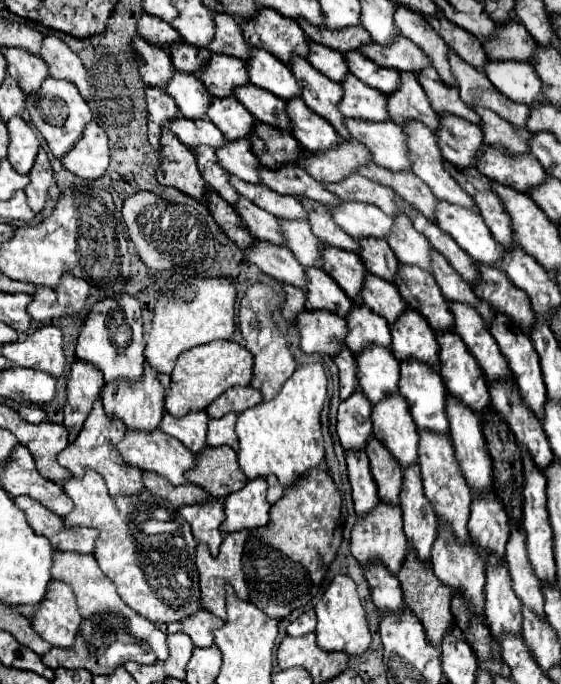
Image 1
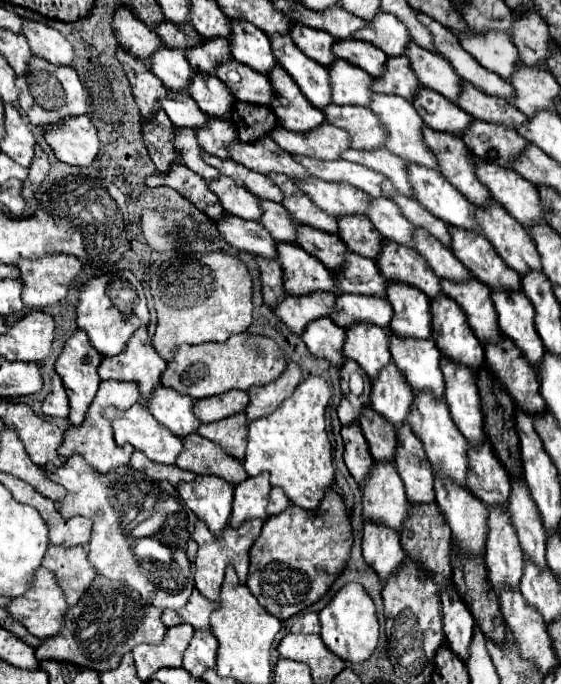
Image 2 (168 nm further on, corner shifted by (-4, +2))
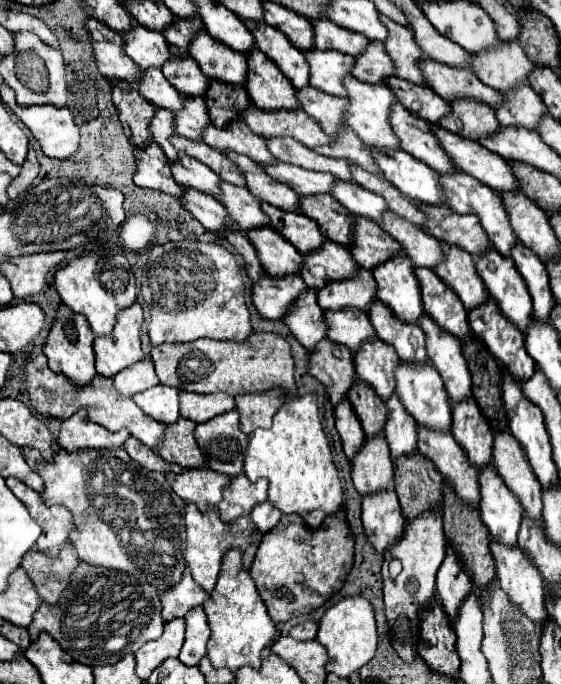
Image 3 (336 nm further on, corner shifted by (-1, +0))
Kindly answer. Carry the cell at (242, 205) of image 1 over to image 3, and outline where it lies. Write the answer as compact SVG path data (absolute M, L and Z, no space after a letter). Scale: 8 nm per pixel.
M179 153L179 159L175 163L169 161L171 167L171 175L179 185L185 187L195 187L207 195L217 195L219 193L219 175L215 175L207 165L191 159L189 155Z

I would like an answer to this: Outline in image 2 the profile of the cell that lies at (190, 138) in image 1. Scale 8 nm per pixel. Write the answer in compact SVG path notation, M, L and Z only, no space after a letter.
M168 91L168 97L164 97L158 103L162 105L166 115L174 123L174 127L178 127L178 129L182 129L182 127L202 129L204 125L208 125L206 113L202 113L198 109L198 105L192 101L192 97L188 93L172 93L172 91Z

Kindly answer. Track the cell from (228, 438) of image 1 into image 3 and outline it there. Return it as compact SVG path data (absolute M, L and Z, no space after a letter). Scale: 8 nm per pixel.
M235 409L199 423L195 439L211 469L229 477L243 471L247 435L239 429L239 413Z

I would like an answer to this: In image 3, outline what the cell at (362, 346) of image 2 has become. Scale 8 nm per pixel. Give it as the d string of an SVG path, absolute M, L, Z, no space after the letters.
M323 311L327 323L327 337L335 343L347 345L353 353L359 345L375 335L369 315L363 311Z

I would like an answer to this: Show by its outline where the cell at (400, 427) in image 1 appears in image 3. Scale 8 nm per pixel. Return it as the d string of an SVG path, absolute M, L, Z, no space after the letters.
M375 337L375 343L367 343L359 355L353 355L357 377L371 387L375 387L377 395L385 401L395 391L395 367L399 365L399 357L395 355L393 347L387 347L387 343L379 341Z

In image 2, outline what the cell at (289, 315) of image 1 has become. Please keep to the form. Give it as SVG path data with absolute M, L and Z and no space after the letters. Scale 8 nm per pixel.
M258 259L260 265L260 279L262 279L262 293L264 293L264 303L270 307L280 305L288 293L284 289L284 273L278 261L266 261L266 259Z

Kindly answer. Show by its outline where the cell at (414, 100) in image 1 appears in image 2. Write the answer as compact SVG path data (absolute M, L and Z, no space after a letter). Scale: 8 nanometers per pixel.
M388 57L384 77L374 79L372 91L400 95L406 101L414 101L420 91L420 85L414 77L414 71L410 69L410 61L406 57Z

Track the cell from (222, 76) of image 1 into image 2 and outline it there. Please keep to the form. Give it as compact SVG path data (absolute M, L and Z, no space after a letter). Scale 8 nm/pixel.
M228 39L204 41L200 47L188 49L186 59L194 71L202 71L202 73L212 75L220 63L226 63L232 59L230 43L228 43Z

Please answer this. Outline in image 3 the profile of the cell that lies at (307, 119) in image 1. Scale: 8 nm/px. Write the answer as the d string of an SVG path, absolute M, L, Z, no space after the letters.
M259 49L247 55L247 93L251 95L253 105L265 111L299 109L295 87L291 87L279 67Z

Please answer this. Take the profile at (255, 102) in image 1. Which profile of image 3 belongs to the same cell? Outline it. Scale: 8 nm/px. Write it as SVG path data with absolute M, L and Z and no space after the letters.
M199 31L199 35L195 35L195 43L191 43L191 57L209 79L219 79L231 85L245 83L245 55L231 51L227 45L213 39L207 31Z

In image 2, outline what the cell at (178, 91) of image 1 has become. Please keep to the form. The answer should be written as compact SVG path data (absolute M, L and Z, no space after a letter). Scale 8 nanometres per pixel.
M160 49L150 59L152 73L174 93L186 93L192 79L192 69L186 61L184 51L180 49Z

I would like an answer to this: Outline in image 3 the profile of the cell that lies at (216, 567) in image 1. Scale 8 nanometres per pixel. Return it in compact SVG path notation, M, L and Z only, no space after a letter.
M187 505L187 515L185 515L185 529L187 529L187 547L185 547L185 559L187 565L191 569L193 579L209 593L215 583L217 583L217 573L221 567L221 557L223 553L227 553L229 549L241 549L243 553L243 565L249 567L255 551L261 543L261 533L255 527L255 523L251 521L249 515L243 515L239 519L235 519L235 523L223 523L219 519L219 513L215 509L207 509L207 511L199 511L195 505Z

